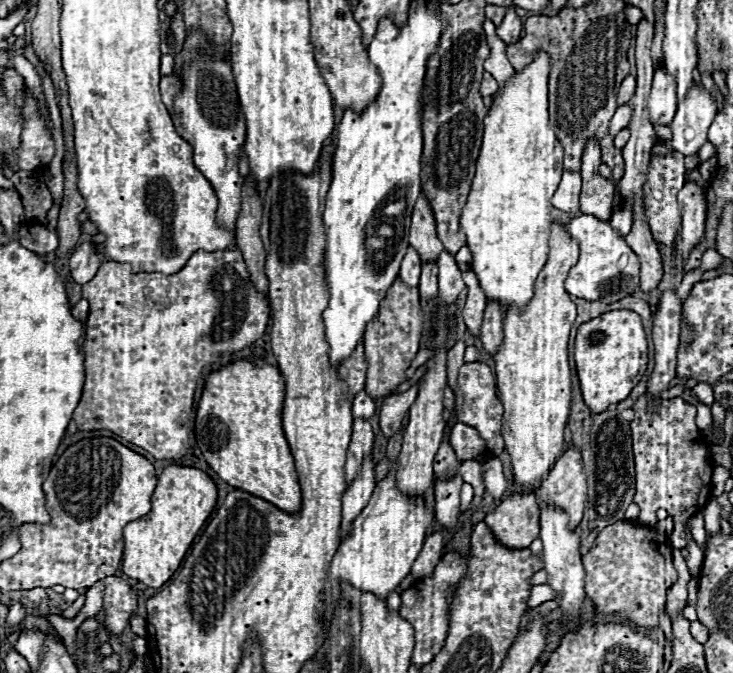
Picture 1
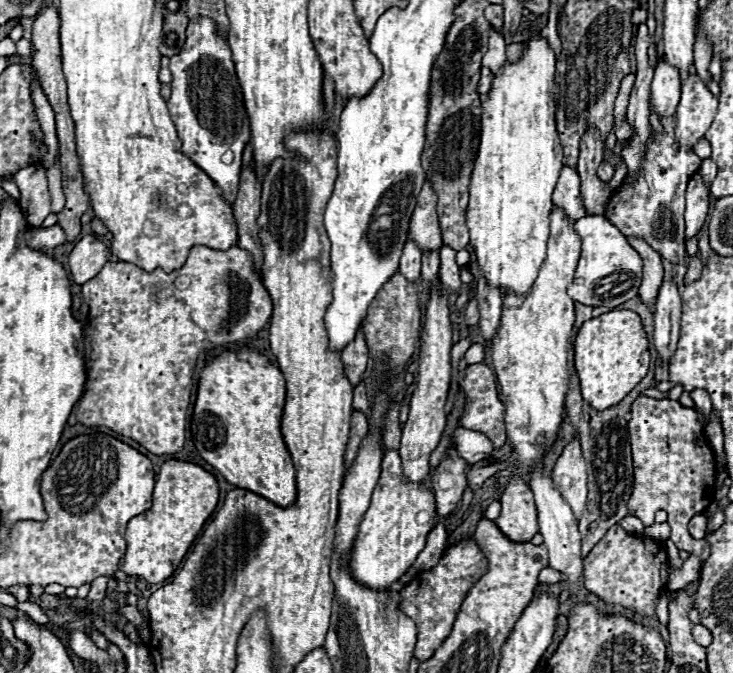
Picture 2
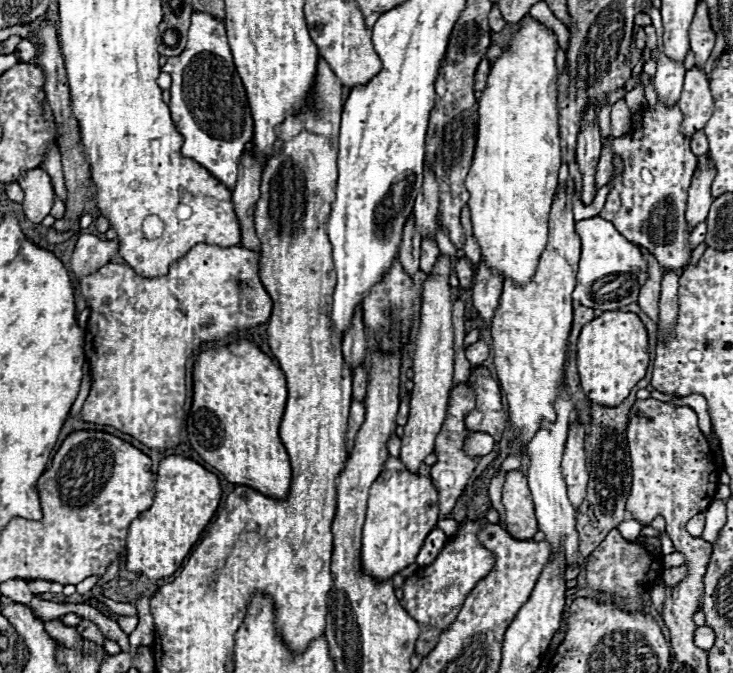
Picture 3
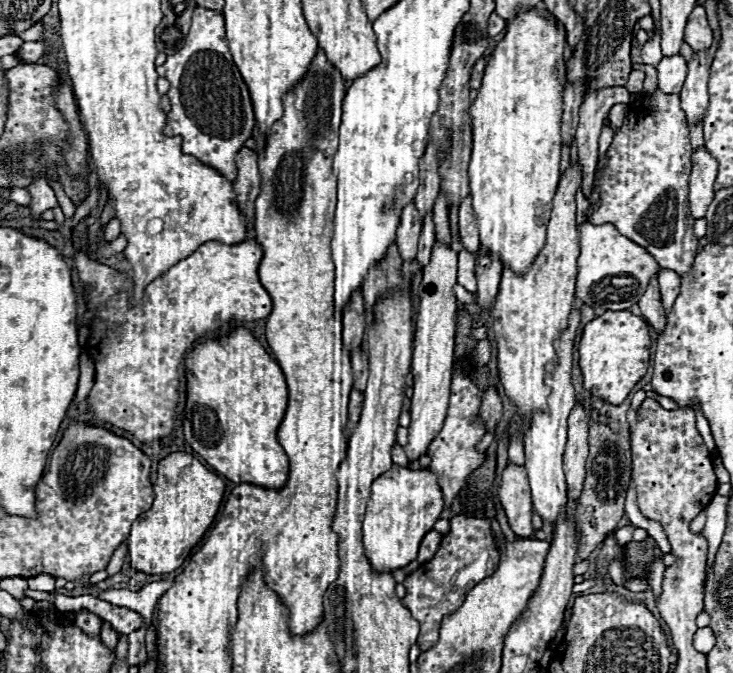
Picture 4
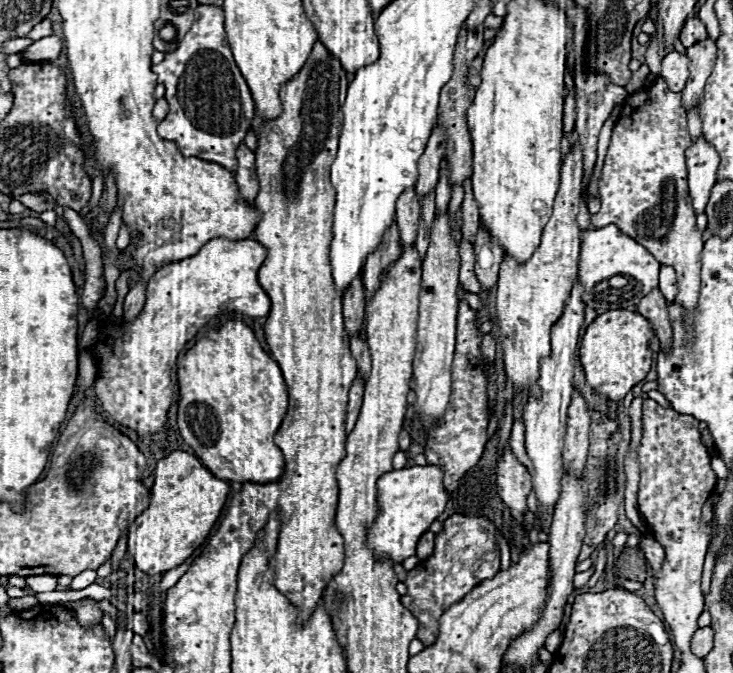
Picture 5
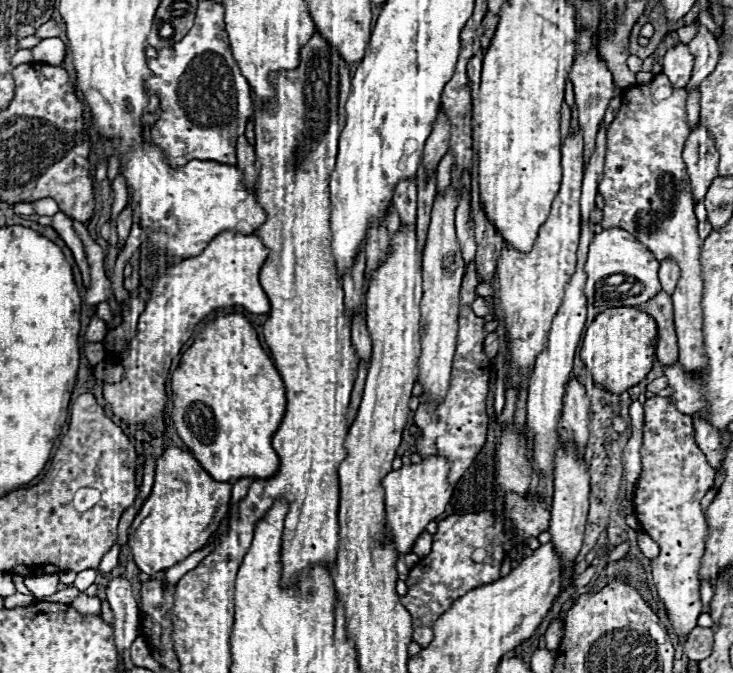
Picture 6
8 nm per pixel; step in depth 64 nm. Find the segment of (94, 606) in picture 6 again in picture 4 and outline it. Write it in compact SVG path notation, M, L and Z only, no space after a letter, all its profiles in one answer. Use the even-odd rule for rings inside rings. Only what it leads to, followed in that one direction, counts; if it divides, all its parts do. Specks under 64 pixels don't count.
M82 612L82 614L78 614L76 620L74 620L74 624L76 624L84 634L100 636L100 626L102 626L102 622L100 622L100 618L98 618L96 614L92 614L92 612Z

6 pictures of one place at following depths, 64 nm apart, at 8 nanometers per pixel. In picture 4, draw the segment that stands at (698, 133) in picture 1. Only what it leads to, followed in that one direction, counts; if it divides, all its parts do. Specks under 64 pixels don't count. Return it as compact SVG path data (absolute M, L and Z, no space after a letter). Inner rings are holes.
M694 52L688 64L688 76L680 92L680 106L686 112L686 122L696 124L704 120L708 110L708 76L710 62L708 52Z

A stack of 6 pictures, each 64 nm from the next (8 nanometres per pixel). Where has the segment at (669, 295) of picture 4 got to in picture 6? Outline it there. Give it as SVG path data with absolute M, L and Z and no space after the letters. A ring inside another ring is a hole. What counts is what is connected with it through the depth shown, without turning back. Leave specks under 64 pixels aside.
M664 260L660 262L660 282L662 282L662 290L672 294L676 288L676 280L680 278L680 270L676 266L676 262L672 260Z

